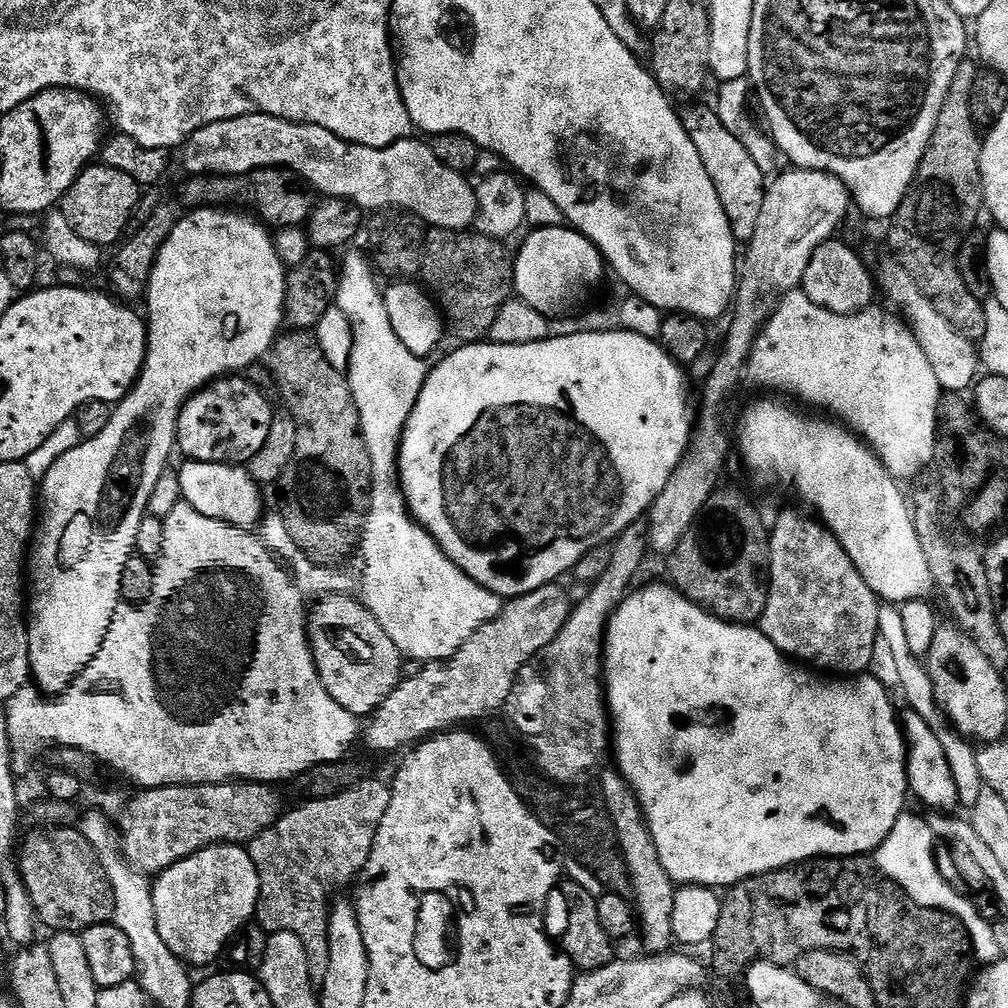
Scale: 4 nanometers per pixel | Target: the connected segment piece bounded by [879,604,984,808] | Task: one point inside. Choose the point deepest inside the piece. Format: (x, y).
(914, 679)

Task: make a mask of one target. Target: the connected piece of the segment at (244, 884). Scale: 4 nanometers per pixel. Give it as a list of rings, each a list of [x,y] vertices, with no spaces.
[[[212,844],[155,877],[152,901],[158,934],[179,960],[216,964],[229,940],[255,917],[259,893],[258,870],[247,851],[235,844]]]

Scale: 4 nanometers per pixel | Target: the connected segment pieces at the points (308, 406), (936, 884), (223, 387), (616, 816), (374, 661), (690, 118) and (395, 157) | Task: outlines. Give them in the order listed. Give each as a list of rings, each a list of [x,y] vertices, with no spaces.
[[[285,331],[277,335],[267,357],[268,369],[276,383],[278,396],[284,399],[287,415],[296,424],[298,442],[294,454],[278,481],[278,489],[284,501],[278,508],[278,515],[284,519],[290,538],[316,564],[335,565],[343,556],[353,555],[360,533],[364,527],[364,517],[368,515],[368,498],[372,490],[372,463],[366,450],[364,435],[360,429],[358,406],[352,397],[345,373],[334,370],[322,354],[322,346],[311,331]]]
[[[905,814],[898,818],[894,830],[882,842],[874,853],[874,863],[885,876],[889,876],[895,884],[904,888],[916,904],[922,904],[930,909],[940,909],[943,912],[952,912],[966,926],[968,937],[972,940],[972,950],[975,959],[980,962],[991,962],[1001,959],[1002,941],[996,934],[996,929],[990,923],[980,917],[980,912],[964,896],[959,896],[954,889],[948,885],[946,877],[940,873],[936,865],[936,856],[932,853],[932,825],[927,819],[919,820],[916,816]]]
[[[229,374],[205,384],[182,406],[176,423],[176,448],[188,460],[247,465],[266,446],[274,409],[267,395],[243,375]]]
[[[619,770],[611,771],[601,774],[598,791],[610,814],[610,822],[614,826],[618,846],[622,850],[622,858],[626,858],[638,917],[638,932],[641,937],[644,935],[644,944],[649,948],[649,953],[664,954],[674,944],[674,898],[677,885],[670,878],[670,874],[666,874],[666,866],[662,866],[658,858],[658,846],[654,846],[650,826],[634,790]]]
[[[325,594],[311,605],[308,613],[308,645],[312,648],[316,673],[320,675],[322,686],[326,686],[326,694],[330,694],[330,698],[334,698],[334,702],[338,702],[338,706],[342,706],[342,710],[350,710],[350,714],[354,714],[358,718],[371,717],[379,704],[401,682],[402,657],[398,646],[394,646],[390,634],[386,634],[386,630],[382,630],[376,613],[351,595]]]
[[[711,107],[683,109],[680,121],[684,124],[686,134],[690,134],[690,142],[694,142],[698,149],[698,158],[702,158],[702,166],[706,166],[710,182],[714,182],[714,190],[718,190],[718,202],[722,202],[722,210],[726,210],[734,238],[737,242],[752,240],[754,230],[758,227],[758,217],[762,215],[766,173],[758,170],[746,146],[742,146],[742,142],[738,142],[738,138],[734,138],[726,126],[722,126],[722,118],[718,118]]]
[[[259,112],[202,126],[190,139],[184,141],[182,153],[184,152],[184,168],[188,176],[244,176],[259,168],[289,168],[290,171],[297,172],[304,183],[321,197],[346,198],[362,210],[404,208],[433,228],[455,232],[471,229],[476,223],[477,214],[475,187],[471,183],[468,185],[461,173],[442,166],[431,143],[424,141],[423,144],[416,139],[399,140],[385,148],[358,146],[338,138],[338,134],[330,134],[330,130],[317,124],[299,124]]]

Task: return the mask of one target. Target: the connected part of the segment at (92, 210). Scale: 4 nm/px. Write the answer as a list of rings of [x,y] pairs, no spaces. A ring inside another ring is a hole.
[[[89,166],[72,183],[58,208],[64,212],[66,222],[73,227],[74,232],[86,242],[99,246],[116,246],[129,231],[128,223],[140,204],[140,192],[141,185],[136,184],[130,174],[122,174],[122,170],[103,166]]]

